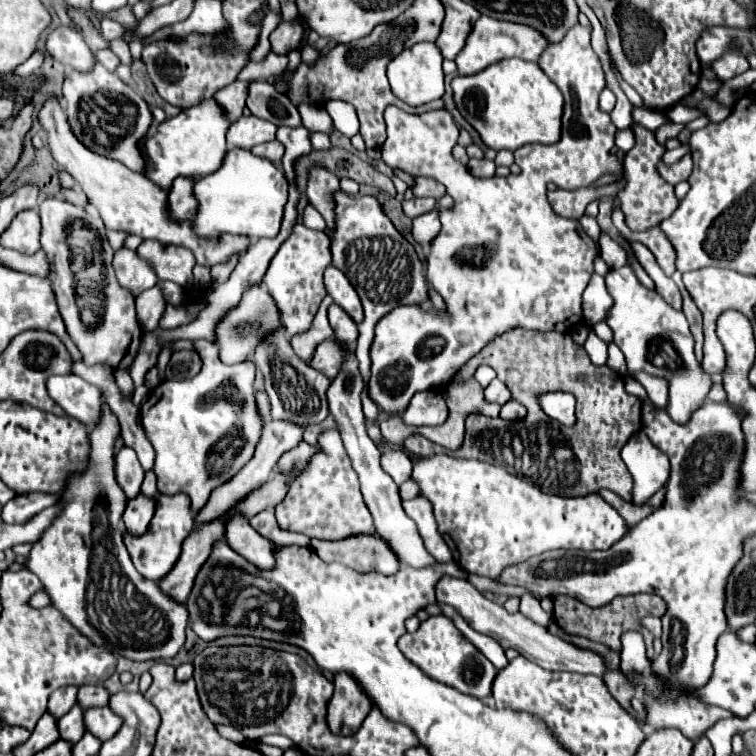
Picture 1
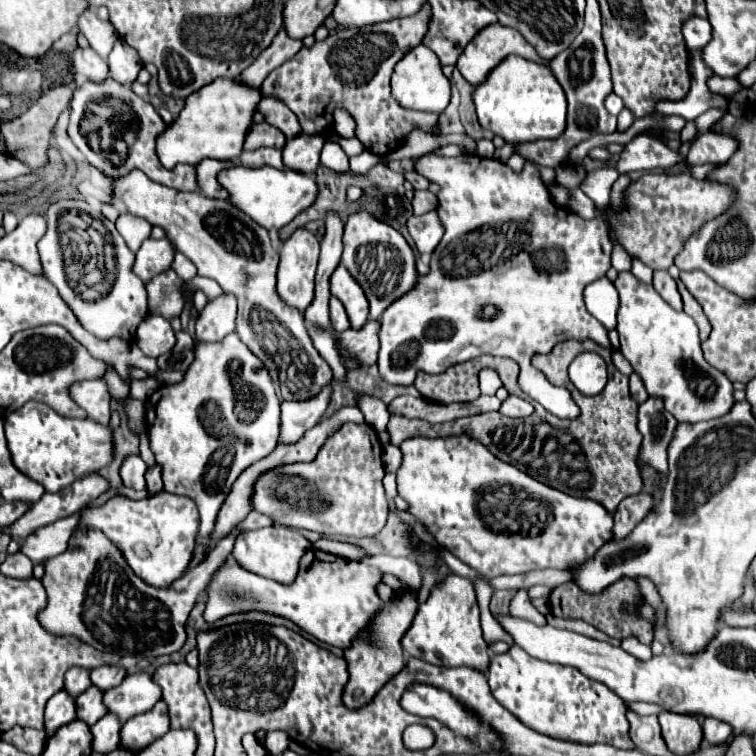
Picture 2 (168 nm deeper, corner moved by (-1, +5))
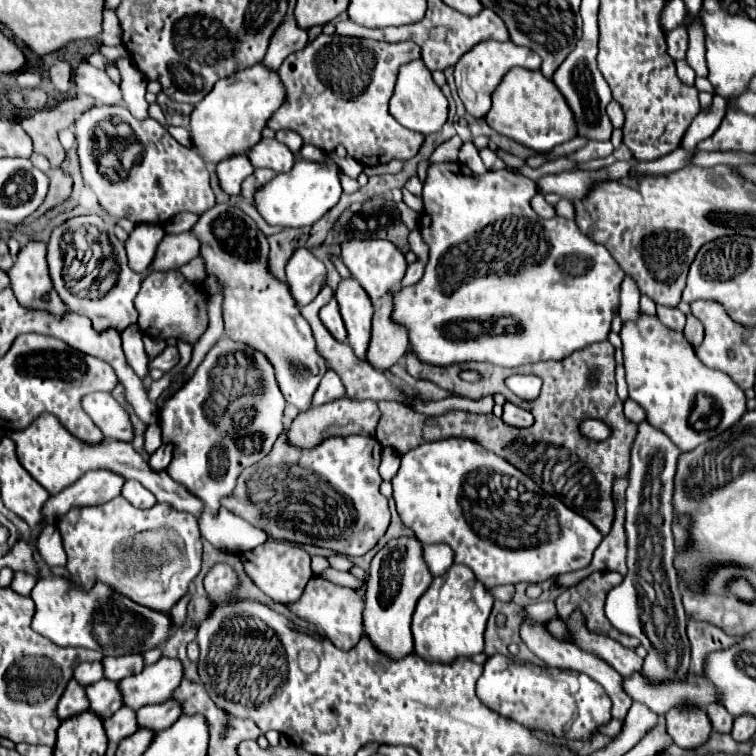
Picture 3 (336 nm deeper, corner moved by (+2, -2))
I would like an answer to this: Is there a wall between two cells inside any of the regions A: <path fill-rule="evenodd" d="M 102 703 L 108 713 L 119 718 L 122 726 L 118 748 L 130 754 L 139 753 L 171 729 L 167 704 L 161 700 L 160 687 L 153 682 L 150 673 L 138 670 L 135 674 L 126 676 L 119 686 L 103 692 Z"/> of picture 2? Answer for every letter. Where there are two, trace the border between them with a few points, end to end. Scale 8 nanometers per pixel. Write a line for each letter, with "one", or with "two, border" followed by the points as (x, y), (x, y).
A: two, border (160, 700), (144, 714), (131, 717), (122, 724)

